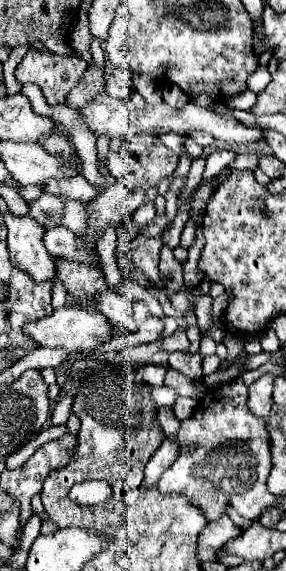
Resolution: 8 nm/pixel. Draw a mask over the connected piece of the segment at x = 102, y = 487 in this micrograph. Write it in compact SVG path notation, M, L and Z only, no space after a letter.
M82 481L72 485L70 501L76 505L98 505L112 495L112 487L106 481Z

